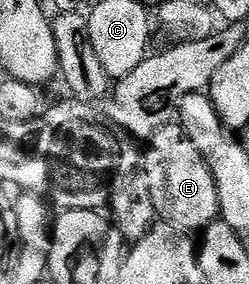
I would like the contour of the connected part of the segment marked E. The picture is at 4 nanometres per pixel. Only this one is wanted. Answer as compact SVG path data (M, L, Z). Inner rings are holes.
M179 123L163 125L153 137L147 138L145 148L142 153L142 173L145 173L146 184L150 187L150 199L154 199L157 218L163 224L173 225L176 229L185 231L203 231L206 226L220 217L220 200L218 199L218 187L202 151L190 143L190 135Z

